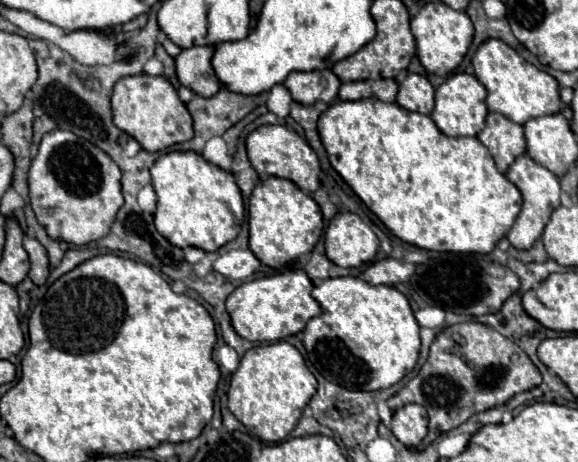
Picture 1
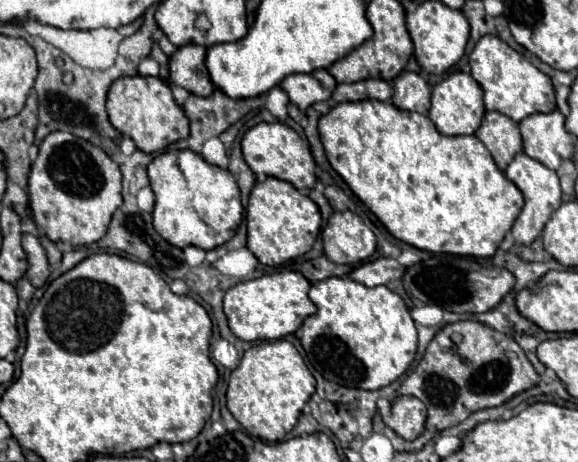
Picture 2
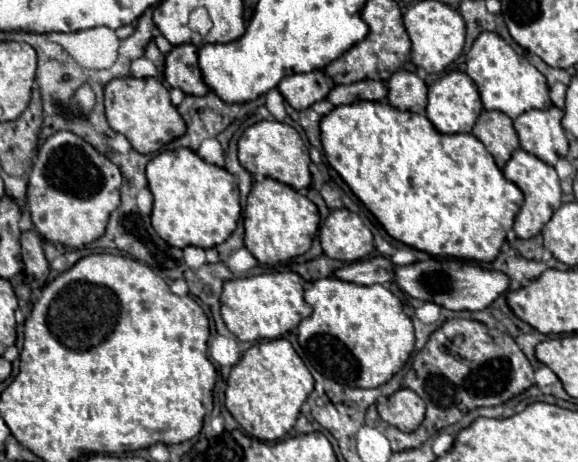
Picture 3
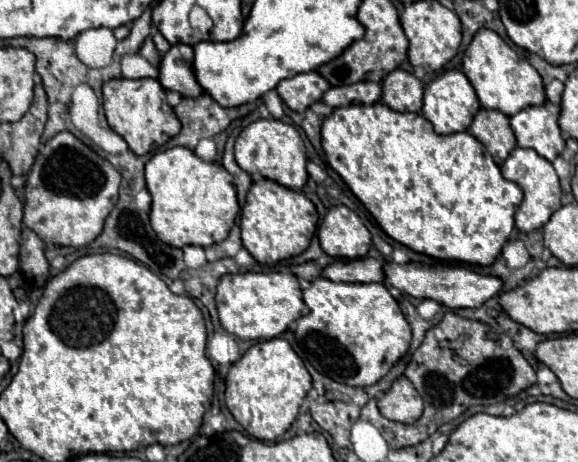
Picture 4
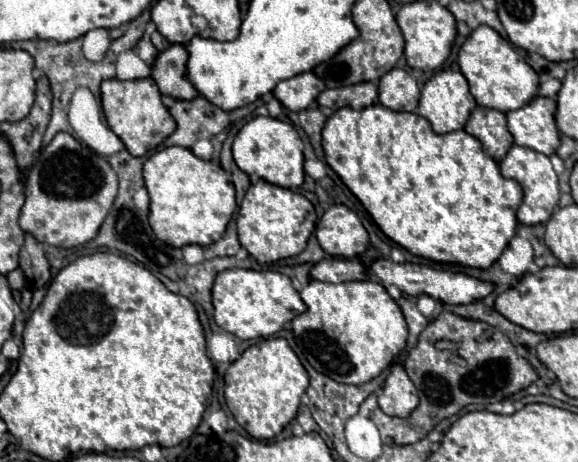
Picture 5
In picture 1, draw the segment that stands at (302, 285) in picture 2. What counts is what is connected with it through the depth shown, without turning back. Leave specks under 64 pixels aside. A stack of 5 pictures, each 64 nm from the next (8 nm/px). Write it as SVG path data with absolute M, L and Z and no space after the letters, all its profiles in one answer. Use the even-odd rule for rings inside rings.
M288 270L240 284L228 298L226 310L238 336L250 342L278 342L304 330L304 324L320 314L320 304L310 296L312 282L304 270Z

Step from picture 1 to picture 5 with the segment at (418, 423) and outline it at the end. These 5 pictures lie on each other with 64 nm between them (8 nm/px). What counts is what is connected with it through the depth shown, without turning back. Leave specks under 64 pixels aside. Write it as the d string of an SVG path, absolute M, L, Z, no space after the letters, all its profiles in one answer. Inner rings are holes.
M394 364L386 376L384 388L378 390L378 406L388 416L408 416L418 404L418 392L402 364Z

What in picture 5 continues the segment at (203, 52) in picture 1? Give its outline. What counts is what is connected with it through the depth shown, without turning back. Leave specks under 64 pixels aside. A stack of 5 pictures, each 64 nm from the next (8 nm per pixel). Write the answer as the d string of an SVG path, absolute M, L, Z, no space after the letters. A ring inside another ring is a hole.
M172 44L158 54L152 66L152 80L162 96L172 96L176 100L192 100L198 96L196 88L184 78L186 60L188 52L182 44Z

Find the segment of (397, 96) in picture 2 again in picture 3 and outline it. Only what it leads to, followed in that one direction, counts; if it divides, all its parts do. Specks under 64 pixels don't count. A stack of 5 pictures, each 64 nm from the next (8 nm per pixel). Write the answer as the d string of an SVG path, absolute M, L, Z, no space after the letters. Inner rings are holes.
M398 70L386 82L388 104L398 110L424 114L426 110L426 84L416 74Z

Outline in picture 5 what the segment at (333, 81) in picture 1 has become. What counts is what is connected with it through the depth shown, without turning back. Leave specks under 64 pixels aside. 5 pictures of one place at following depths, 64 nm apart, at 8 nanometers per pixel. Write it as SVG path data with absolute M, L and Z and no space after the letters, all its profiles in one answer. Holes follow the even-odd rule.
M304 72L288 80L282 80L272 94L280 100L284 108L292 112L300 112L308 108L324 88L326 86L320 78L316 78L312 72Z

